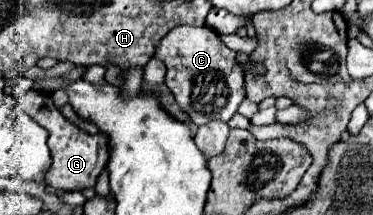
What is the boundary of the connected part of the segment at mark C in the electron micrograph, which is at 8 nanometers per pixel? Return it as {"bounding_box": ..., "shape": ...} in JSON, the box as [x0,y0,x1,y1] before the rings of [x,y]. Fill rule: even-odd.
{"bounding_box":[156,25,246,125],"shape":[[[180,25],[174,27],[160,43],[156,57],[168,67],[166,87],[174,93],[178,105],[190,115],[192,123],[204,125],[212,119],[230,121],[238,105],[246,97],[244,91],[244,69],[236,61],[236,53],[230,51],[216,31],[208,27]]]}

